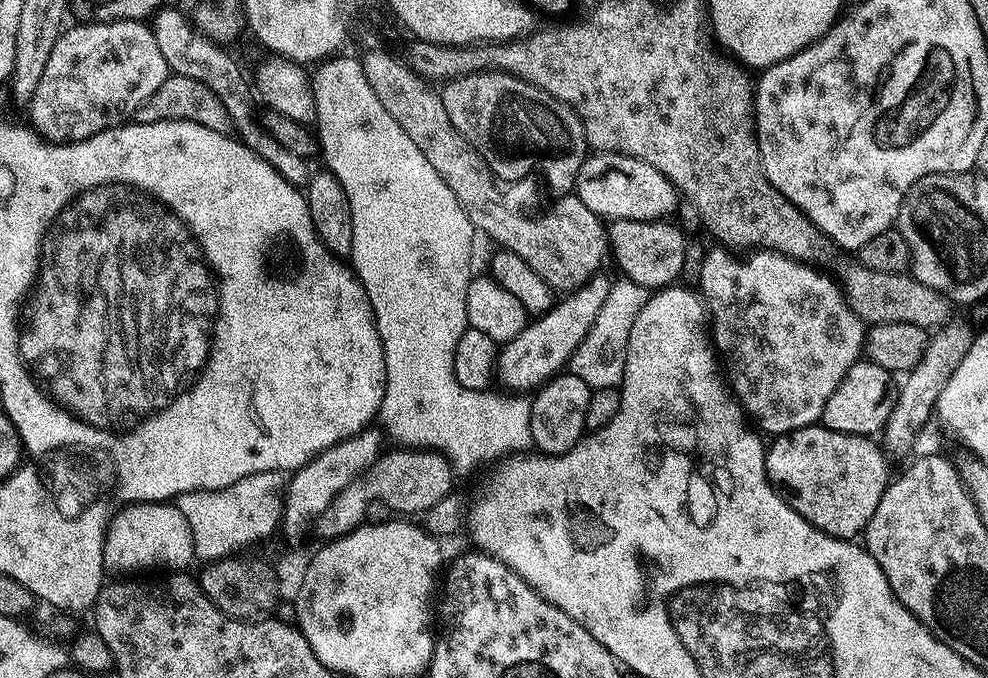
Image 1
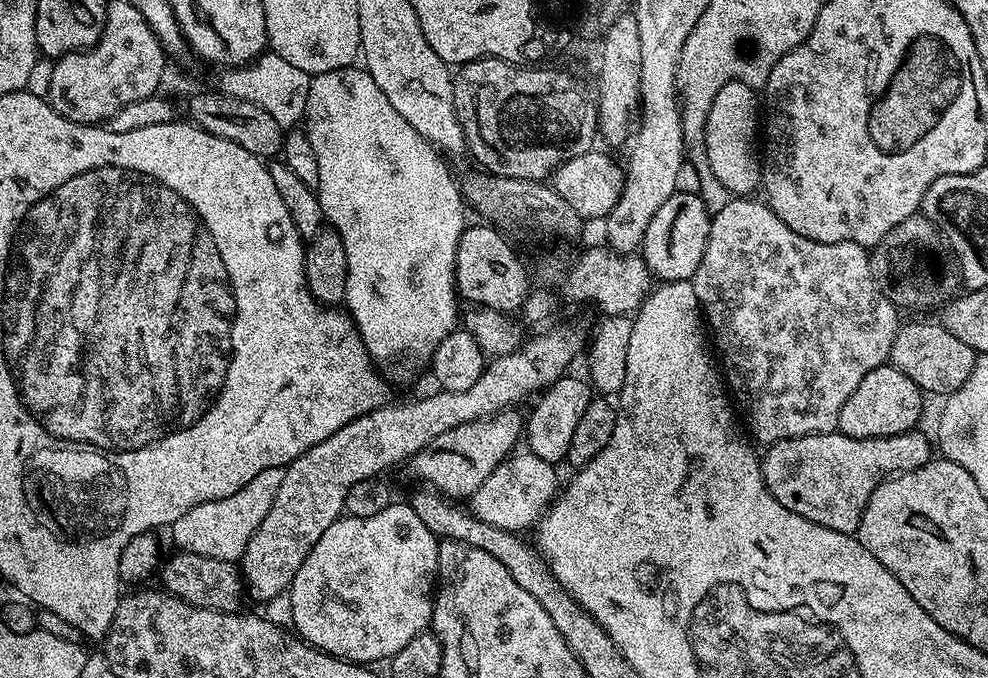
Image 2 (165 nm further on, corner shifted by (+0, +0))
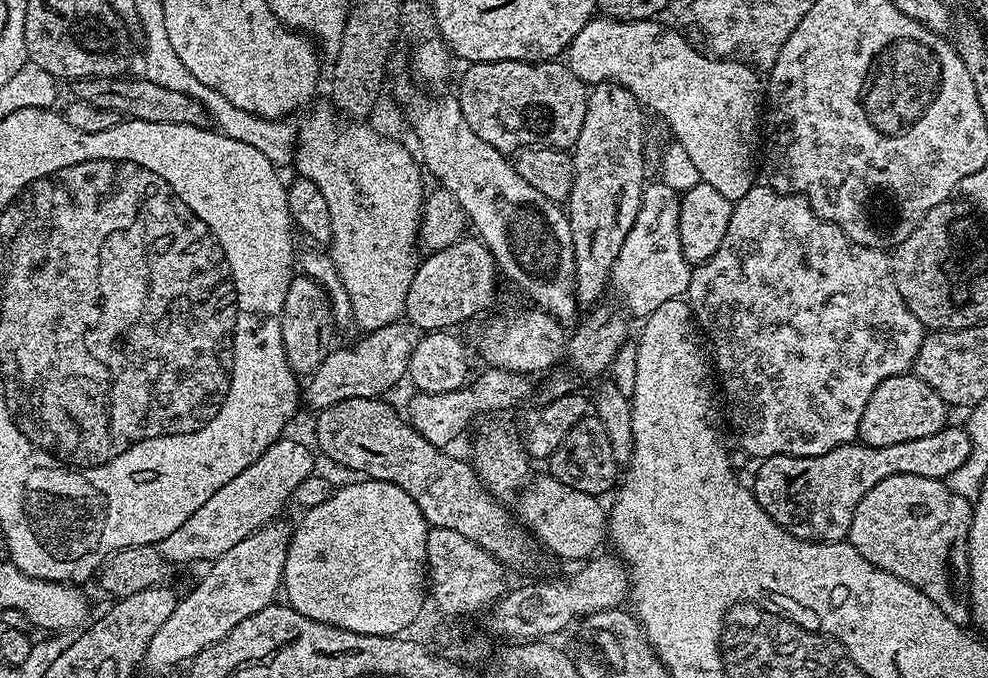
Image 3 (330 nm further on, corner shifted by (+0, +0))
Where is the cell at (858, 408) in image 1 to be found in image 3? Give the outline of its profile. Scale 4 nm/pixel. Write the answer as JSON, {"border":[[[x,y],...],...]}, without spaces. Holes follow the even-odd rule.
{"border":[[[905,374],[886,378],[874,394],[870,394],[870,402],[866,402],[866,410],[862,410],[859,439],[871,448],[882,446],[898,446],[898,442],[910,442],[914,438],[926,438],[930,434],[938,434],[949,423],[949,405],[922,378],[914,374]]]}

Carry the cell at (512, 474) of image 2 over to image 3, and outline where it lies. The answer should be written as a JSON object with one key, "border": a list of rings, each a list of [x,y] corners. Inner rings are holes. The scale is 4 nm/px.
{"border":[[[551,474],[536,475],[519,495],[521,521],[537,541],[566,560],[589,559],[607,535],[607,509],[601,499],[580,490],[570,489]]]}

